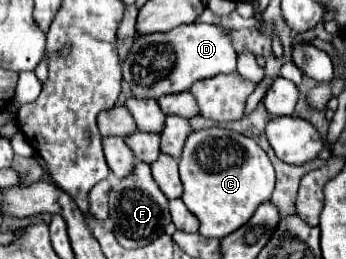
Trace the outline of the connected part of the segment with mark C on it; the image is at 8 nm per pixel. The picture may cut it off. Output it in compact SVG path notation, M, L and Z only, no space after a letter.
M219 127L195 131L187 137L179 173L185 187L183 203L201 221L199 233L217 239L245 225L255 209L271 199L275 185L275 171L267 153L253 139Z

